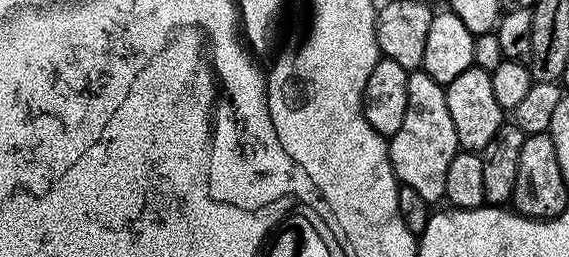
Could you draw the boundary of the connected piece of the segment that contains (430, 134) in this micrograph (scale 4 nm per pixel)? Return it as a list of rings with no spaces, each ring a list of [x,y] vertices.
[[[428,81],[425,89],[418,83],[410,84],[410,99],[406,103],[406,119],[402,127],[388,141],[388,158],[396,173],[396,180],[405,190],[413,189],[424,201],[445,200],[446,173],[460,149],[453,106],[448,106],[449,94],[445,86]]]

